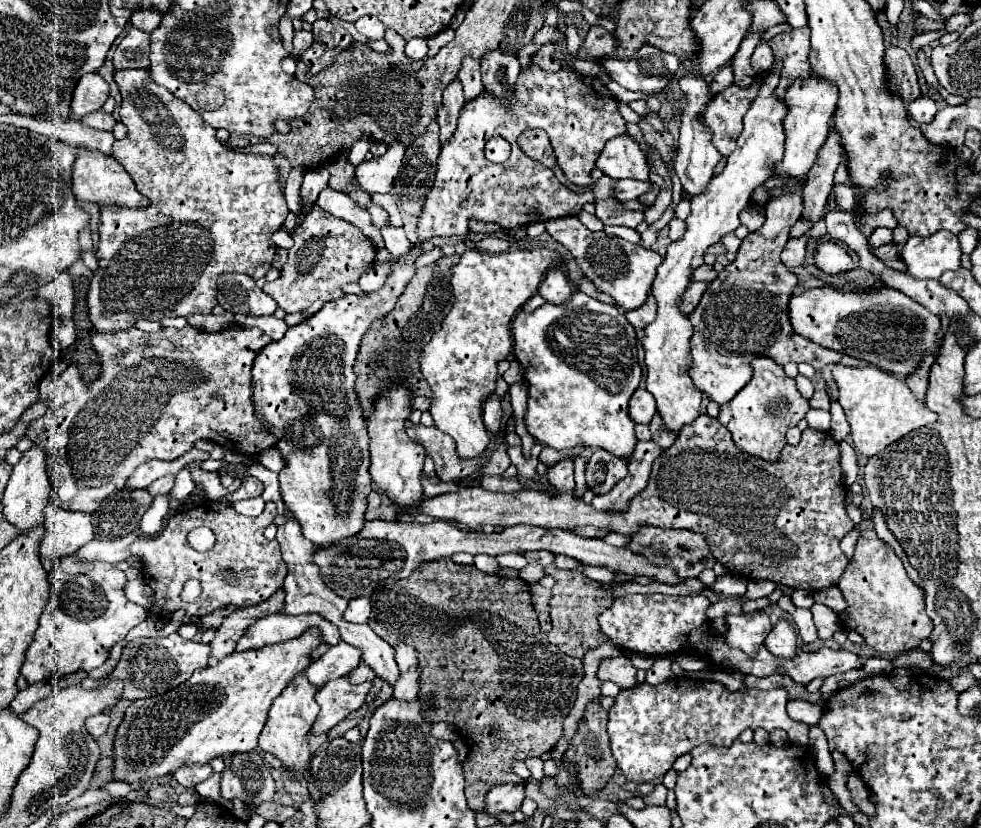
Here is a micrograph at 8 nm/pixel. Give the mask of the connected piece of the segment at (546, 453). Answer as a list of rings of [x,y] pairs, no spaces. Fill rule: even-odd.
[[[544,446],[544,448],[540,450],[540,454],[538,454],[538,460],[550,468],[550,466],[554,466],[558,460],[562,460],[562,458],[566,458],[566,456],[578,456],[578,454],[582,454],[582,452],[584,452],[584,448],[574,448],[574,450],[554,450],[554,448]]]

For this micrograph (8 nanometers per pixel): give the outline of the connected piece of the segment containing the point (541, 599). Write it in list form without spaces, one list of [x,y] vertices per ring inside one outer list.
[[[534,584],[532,586],[532,602],[534,602],[534,608],[538,612],[538,620],[540,622],[548,622],[550,616],[548,616],[548,600],[550,600],[550,590],[542,588],[540,584]]]

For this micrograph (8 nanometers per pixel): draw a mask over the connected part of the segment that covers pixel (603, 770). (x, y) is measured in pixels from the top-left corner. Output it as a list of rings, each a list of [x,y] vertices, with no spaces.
[[[594,698],[586,706],[586,712],[584,712],[582,720],[578,722],[578,732],[574,736],[572,748],[566,752],[566,756],[572,760],[572,764],[578,770],[578,780],[580,780],[582,792],[586,796],[592,796],[598,790],[602,790],[606,786],[606,782],[616,772],[616,760],[614,760],[612,752],[610,752],[610,740],[608,740],[608,734],[606,734],[606,722],[608,722],[608,712],[600,706],[600,698]]]

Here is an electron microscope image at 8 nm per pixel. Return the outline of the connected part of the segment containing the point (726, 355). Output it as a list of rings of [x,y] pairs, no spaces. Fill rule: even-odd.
[[[802,186],[788,188],[788,192],[770,198],[766,204],[766,222],[742,240],[736,260],[728,264],[716,280],[712,280],[698,308],[690,314],[690,322],[694,326],[694,336],[690,340],[690,378],[696,388],[718,406],[726,406],[750,382],[750,360],[758,356],[770,356],[778,364],[808,362],[816,370],[822,370],[826,364],[870,366],[864,360],[820,348],[818,344],[794,334],[790,326],[788,300],[798,284],[798,278],[780,262],[780,252],[790,238],[790,226],[800,220],[800,216]]]

